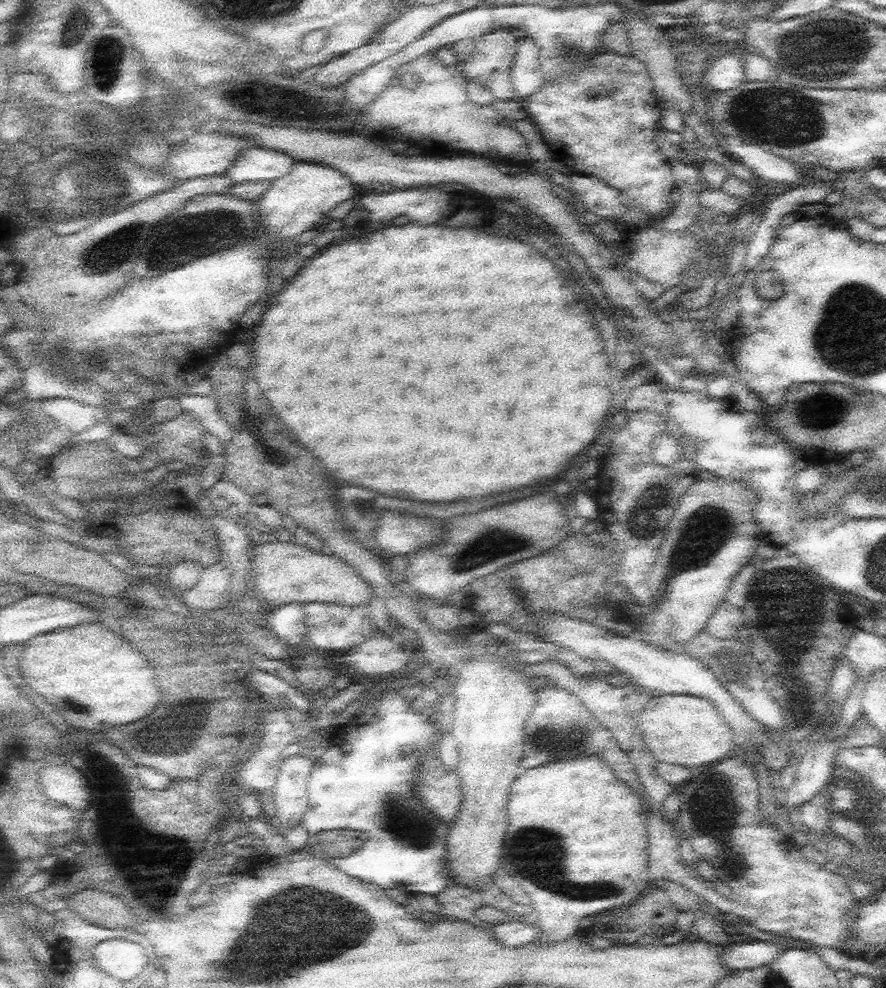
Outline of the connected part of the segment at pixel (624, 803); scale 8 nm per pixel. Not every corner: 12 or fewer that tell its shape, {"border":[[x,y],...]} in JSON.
{"border":[[598,755],[512,785],[536,941],[651,888],[649,814]]}

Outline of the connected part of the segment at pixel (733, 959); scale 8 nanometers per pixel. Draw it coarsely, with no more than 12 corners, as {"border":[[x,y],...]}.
{"border":[[756,939],[723,946],[720,960],[732,971],[776,961],[787,948]]}

